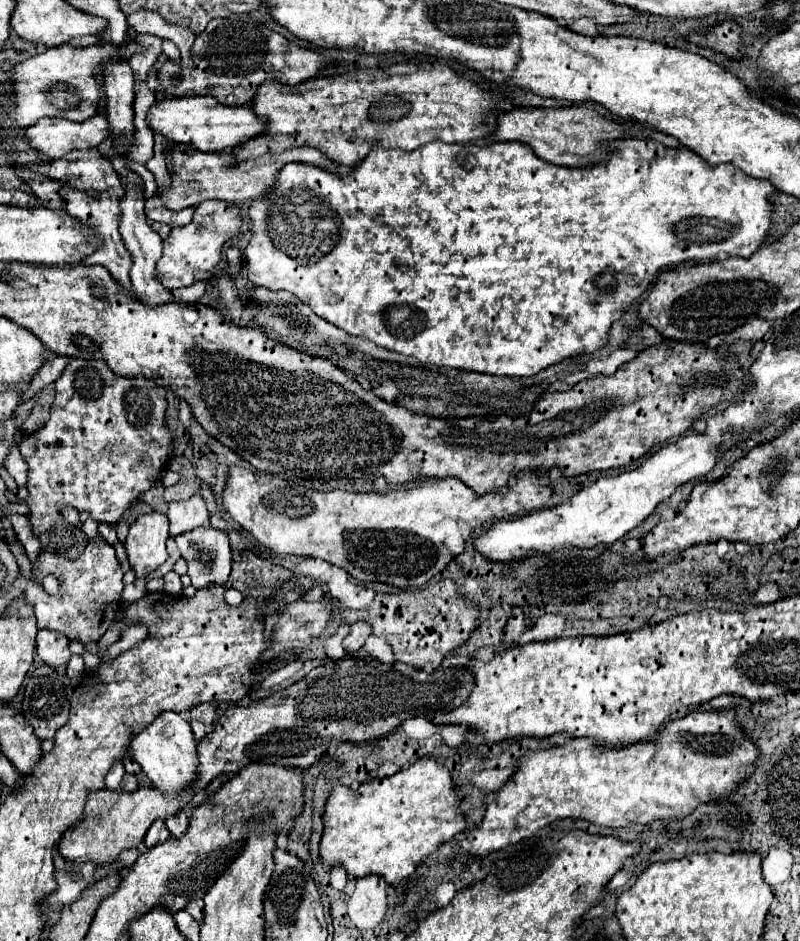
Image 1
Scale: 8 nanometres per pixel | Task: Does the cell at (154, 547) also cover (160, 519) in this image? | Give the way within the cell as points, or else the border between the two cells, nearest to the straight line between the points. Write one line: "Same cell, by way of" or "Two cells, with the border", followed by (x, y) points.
Same cell, by way of (155, 533)

